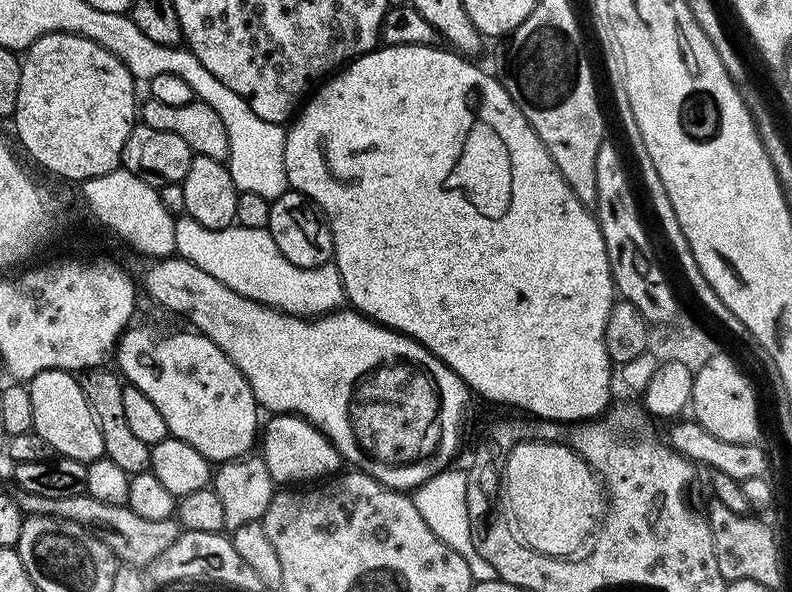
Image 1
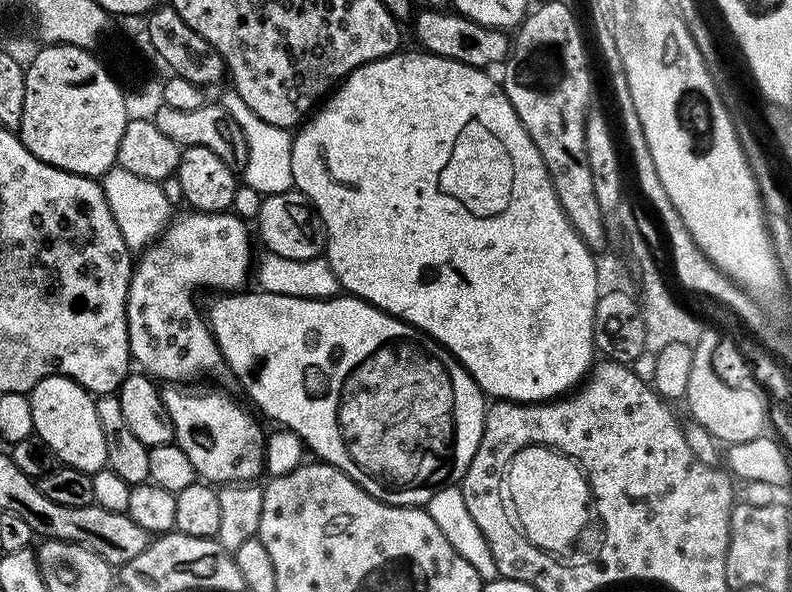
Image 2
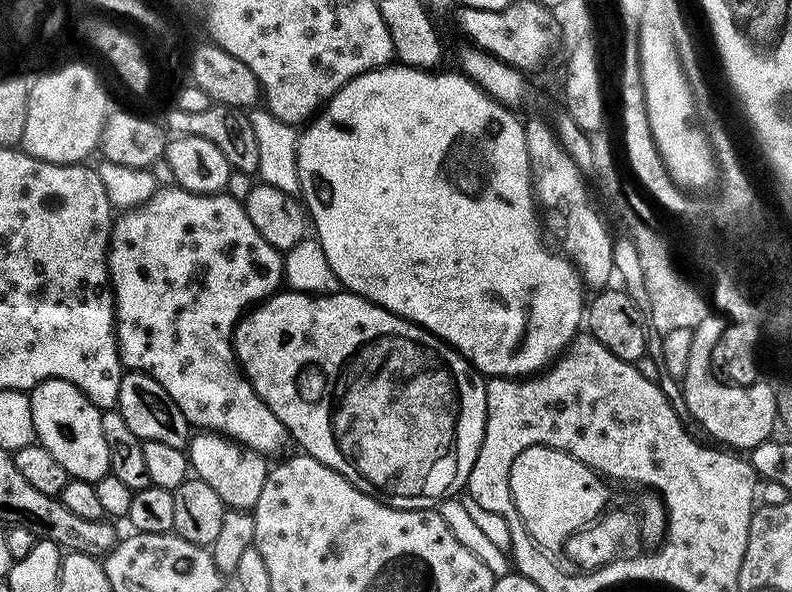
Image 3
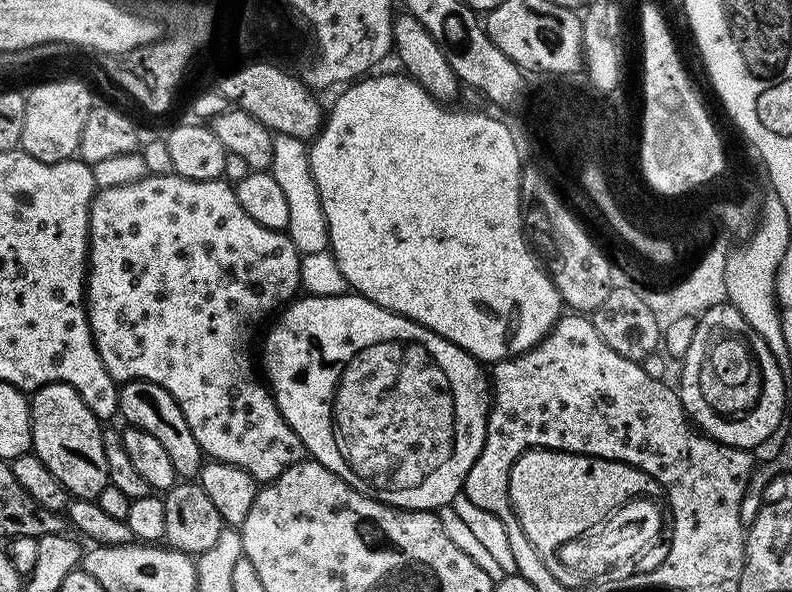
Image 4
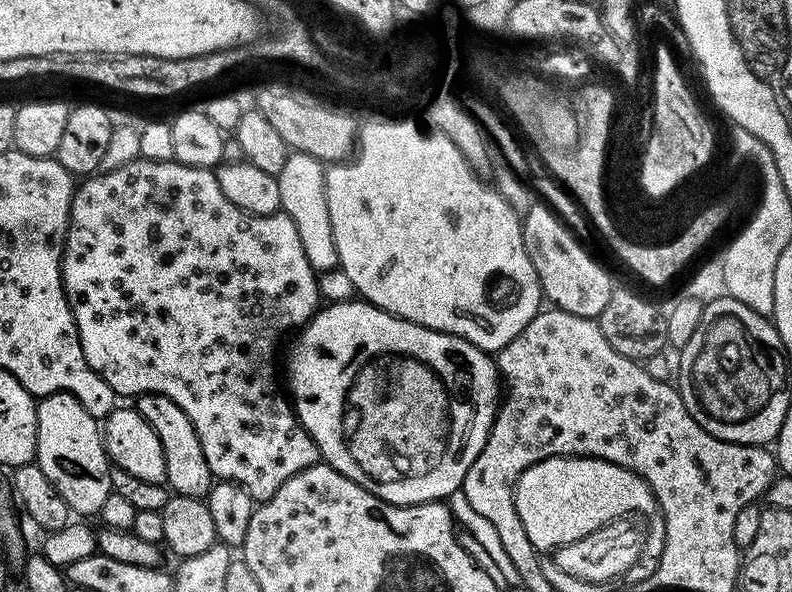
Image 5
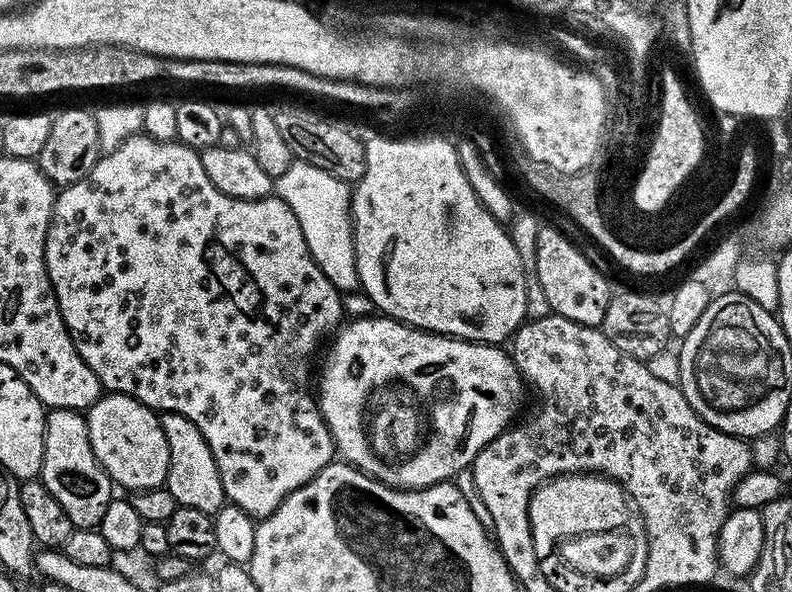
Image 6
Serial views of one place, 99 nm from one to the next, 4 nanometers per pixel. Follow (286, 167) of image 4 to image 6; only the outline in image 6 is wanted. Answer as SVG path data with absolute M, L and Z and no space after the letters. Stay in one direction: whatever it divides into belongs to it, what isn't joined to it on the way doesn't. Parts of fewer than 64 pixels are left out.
M296 160L286 170L286 174L275 177L274 192L298 218L302 226L302 238L318 262L318 270L330 278L330 282L340 293L355 292L360 288L358 266L356 265L356 247L352 237L352 194L349 181L334 178L318 166L310 166L305 160Z

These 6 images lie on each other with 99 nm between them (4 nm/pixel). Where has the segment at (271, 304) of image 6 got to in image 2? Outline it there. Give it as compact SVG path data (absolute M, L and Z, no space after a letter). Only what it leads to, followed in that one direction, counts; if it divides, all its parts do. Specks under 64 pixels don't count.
M185 211L180 217L177 215L148 247L139 253L138 259L133 263L132 277L128 283L126 318L132 359L137 365L140 363L144 367L141 369L147 375L160 382L196 380L199 376L214 371L216 367L221 367L220 347L216 344L214 334L208 329L205 313L196 305L196 291L199 288L209 288L212 294L241 291L247 285L244 283L248 276L250 280L250 273L254 268L253 233L249 225L235 212Z

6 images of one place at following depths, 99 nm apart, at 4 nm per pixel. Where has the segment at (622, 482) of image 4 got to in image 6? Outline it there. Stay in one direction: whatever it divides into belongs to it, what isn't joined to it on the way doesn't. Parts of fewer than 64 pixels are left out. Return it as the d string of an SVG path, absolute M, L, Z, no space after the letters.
M573 472L571 476L556 476L547 480L533 494L528 513L534 546L543 550L555 539L616 528L634 515L634 505L617 480L590 472Z

